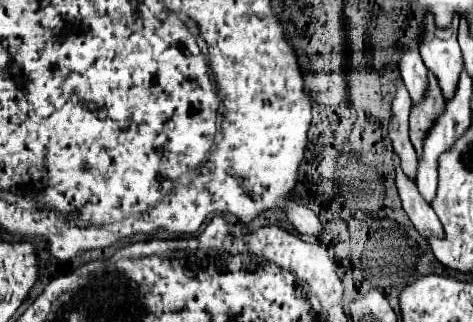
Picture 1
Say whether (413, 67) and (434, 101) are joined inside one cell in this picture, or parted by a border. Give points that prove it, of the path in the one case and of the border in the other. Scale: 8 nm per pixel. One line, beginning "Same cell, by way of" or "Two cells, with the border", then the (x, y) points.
Two cells, with the border (413, 106), (418, 106), (419, 102), (421, 102), (421, 100), (425, 98), (425, 92), (428, 90), (429, 85), (429, 72)

